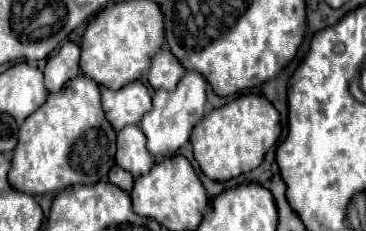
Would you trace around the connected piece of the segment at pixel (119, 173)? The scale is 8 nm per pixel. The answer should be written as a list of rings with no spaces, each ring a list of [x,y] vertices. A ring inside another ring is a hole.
[[[112,166],[110,174],[108,174],[108,180],[110,180],[114,186],[122,188],[124,192],[130,192],[130,190],[132,190],[132,184],[134,184],[132,174],[128,174],[126,170],[122,170],[120,166]]]

